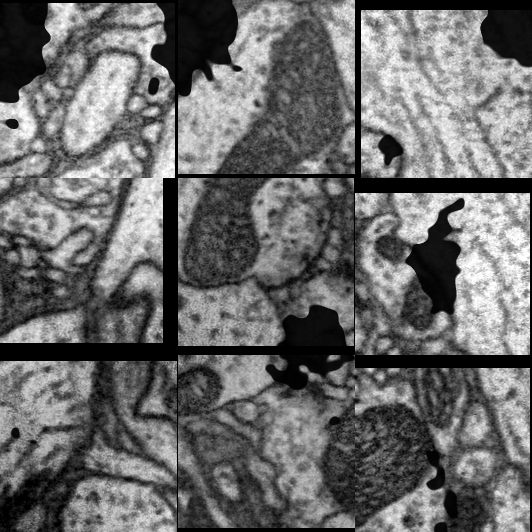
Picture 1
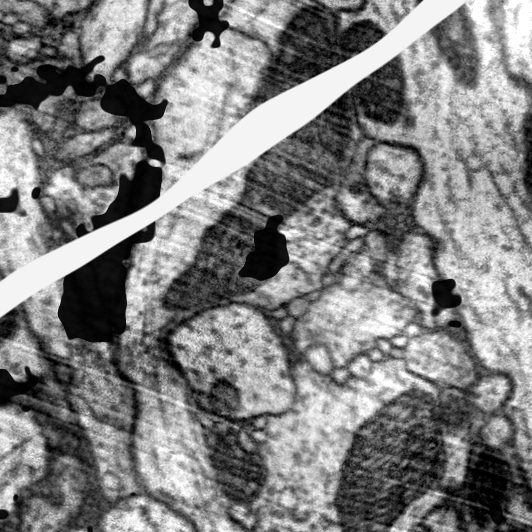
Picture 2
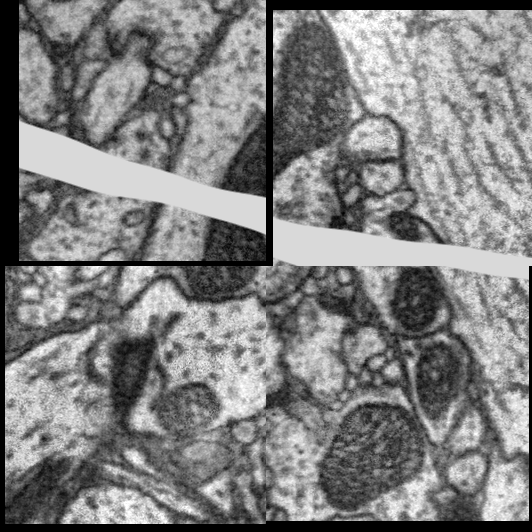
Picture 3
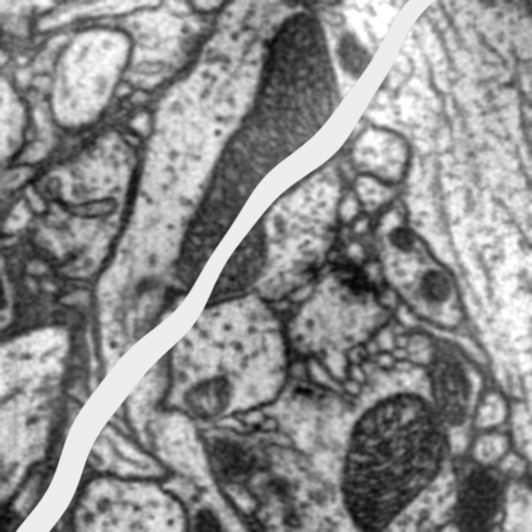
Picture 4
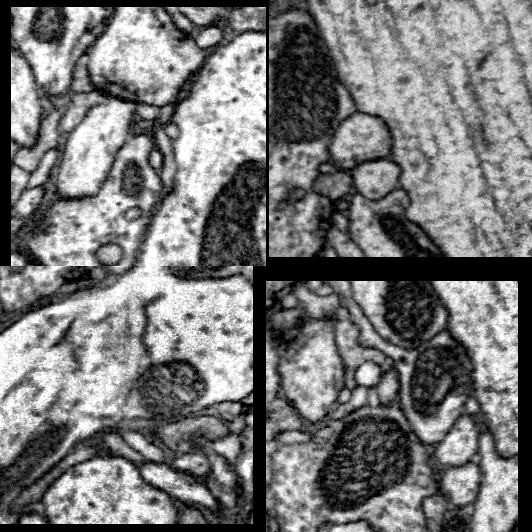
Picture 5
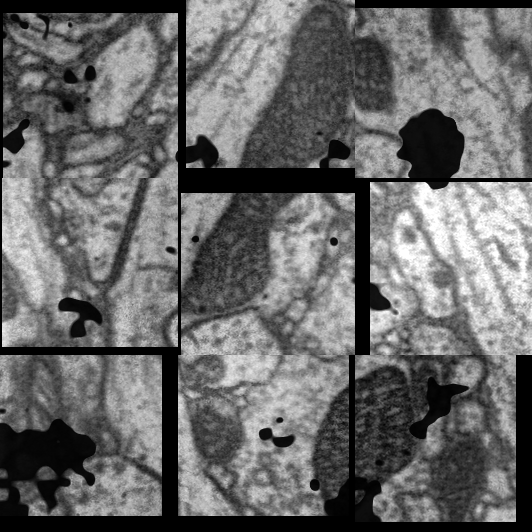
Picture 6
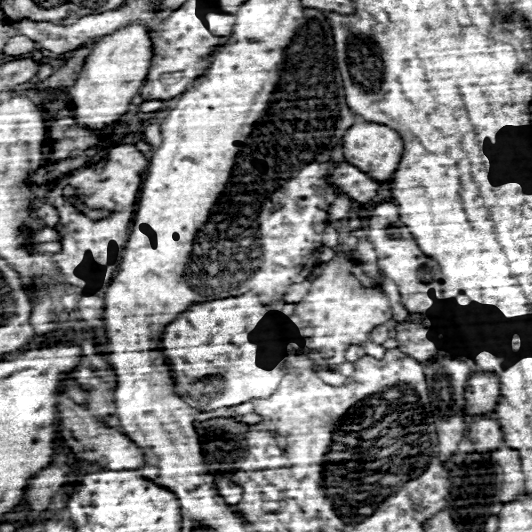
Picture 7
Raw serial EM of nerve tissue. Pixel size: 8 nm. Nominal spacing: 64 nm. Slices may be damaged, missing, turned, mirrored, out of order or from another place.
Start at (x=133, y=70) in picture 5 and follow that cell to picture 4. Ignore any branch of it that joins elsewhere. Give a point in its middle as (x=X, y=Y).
(x=163, y=37)

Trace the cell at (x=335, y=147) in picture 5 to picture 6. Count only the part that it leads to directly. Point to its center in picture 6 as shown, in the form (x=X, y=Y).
(x=377, y=159)

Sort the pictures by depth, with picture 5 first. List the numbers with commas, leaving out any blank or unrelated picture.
5, 3, 1, 4, 7, 6, 2

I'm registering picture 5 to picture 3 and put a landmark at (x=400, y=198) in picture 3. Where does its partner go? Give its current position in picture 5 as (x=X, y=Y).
(x=391, y=198)

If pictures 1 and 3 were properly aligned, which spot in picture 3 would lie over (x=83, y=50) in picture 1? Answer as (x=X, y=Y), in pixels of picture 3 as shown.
(x=109, y=20)

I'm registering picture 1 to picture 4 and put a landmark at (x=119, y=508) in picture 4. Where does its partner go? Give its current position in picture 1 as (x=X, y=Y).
(x=109, y=508)

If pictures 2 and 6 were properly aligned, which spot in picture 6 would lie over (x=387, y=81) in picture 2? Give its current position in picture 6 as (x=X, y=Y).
(x=380, y=78)

